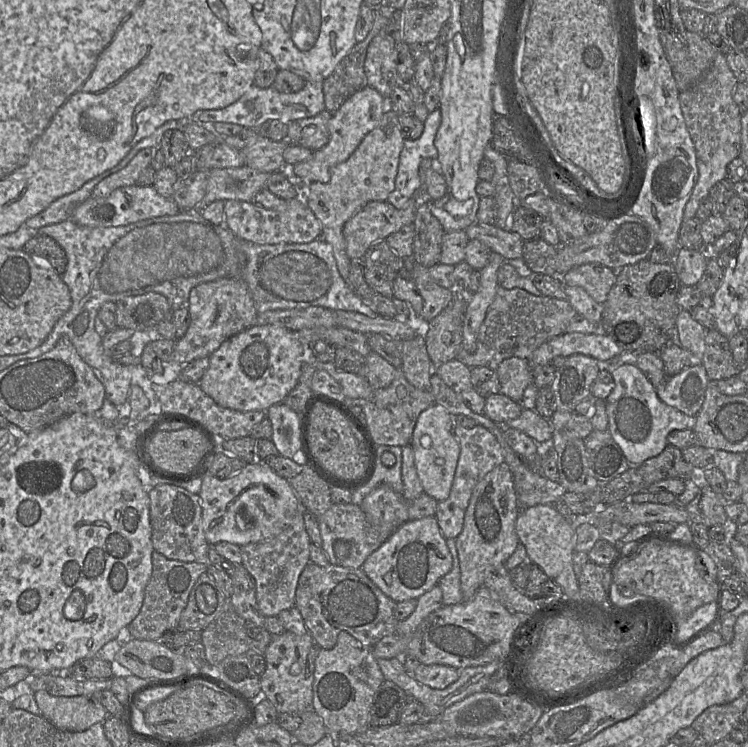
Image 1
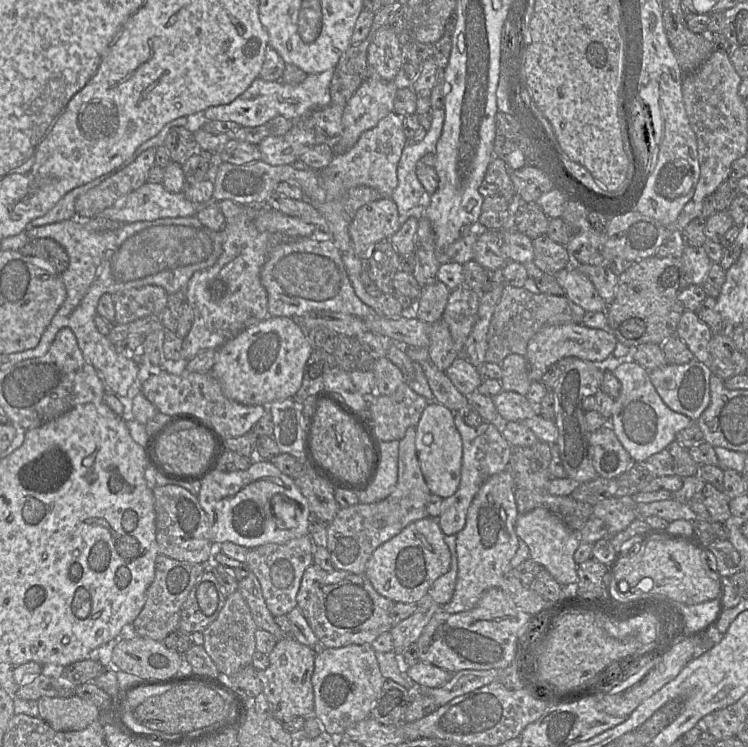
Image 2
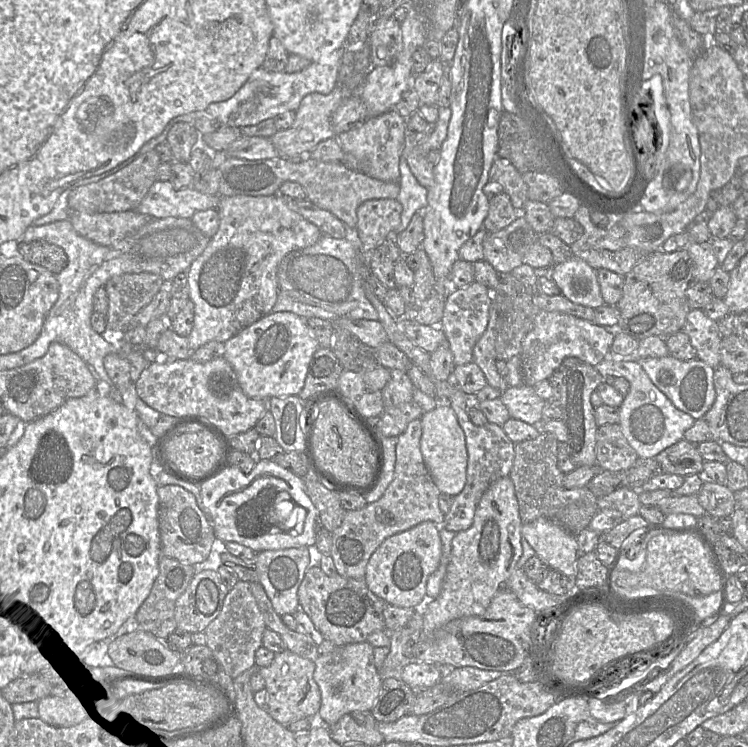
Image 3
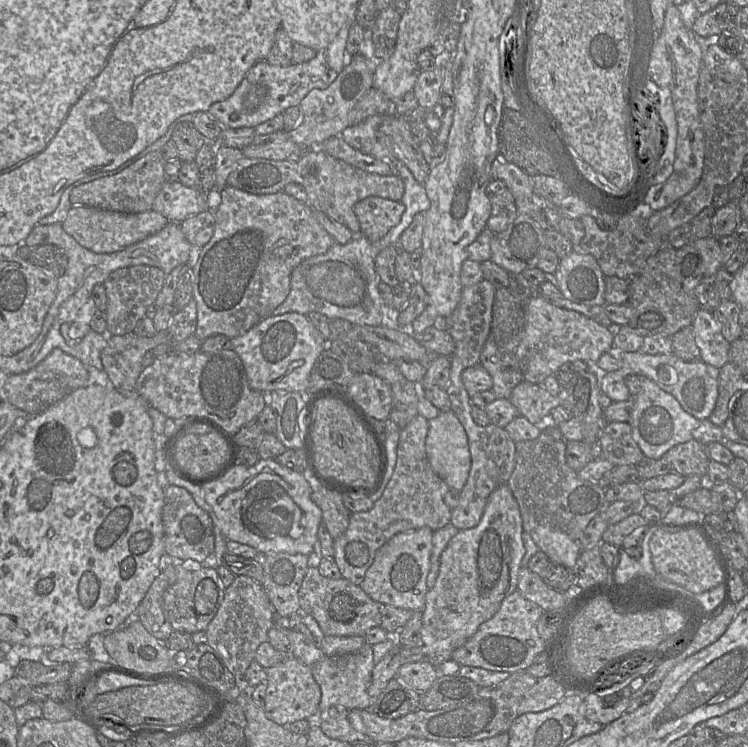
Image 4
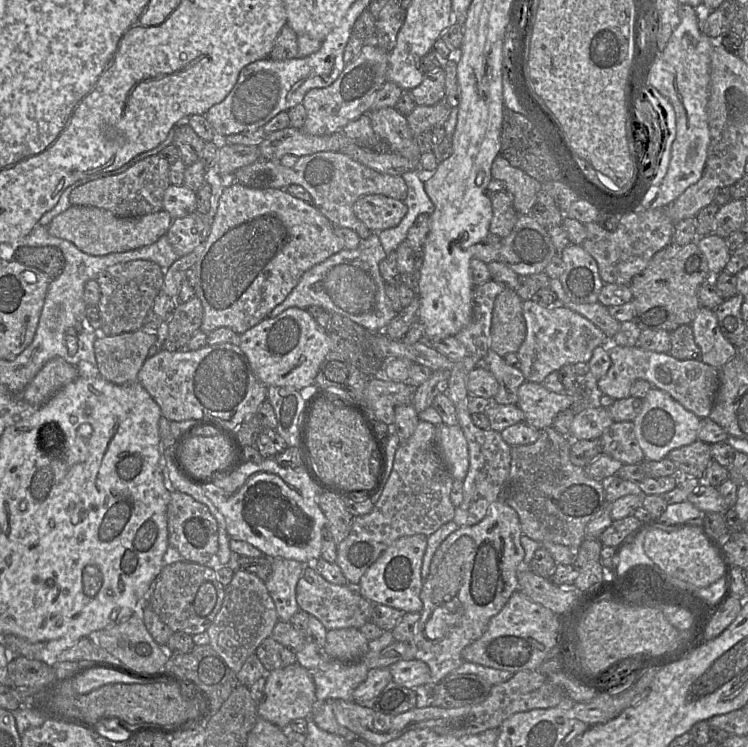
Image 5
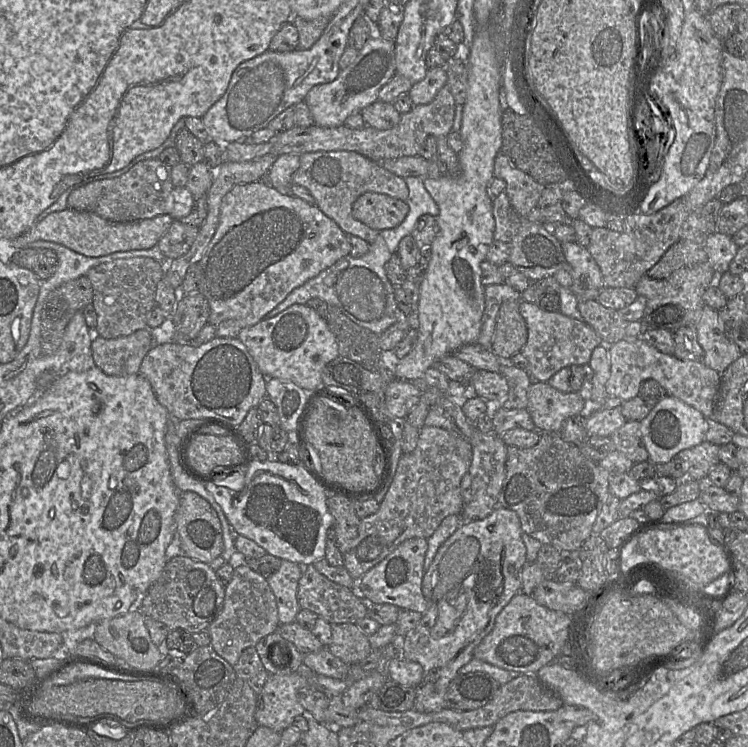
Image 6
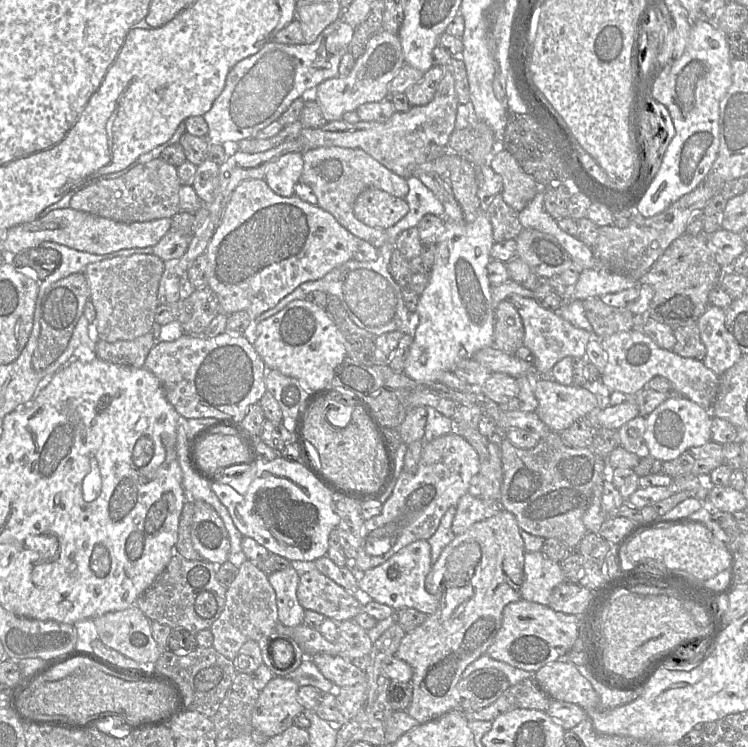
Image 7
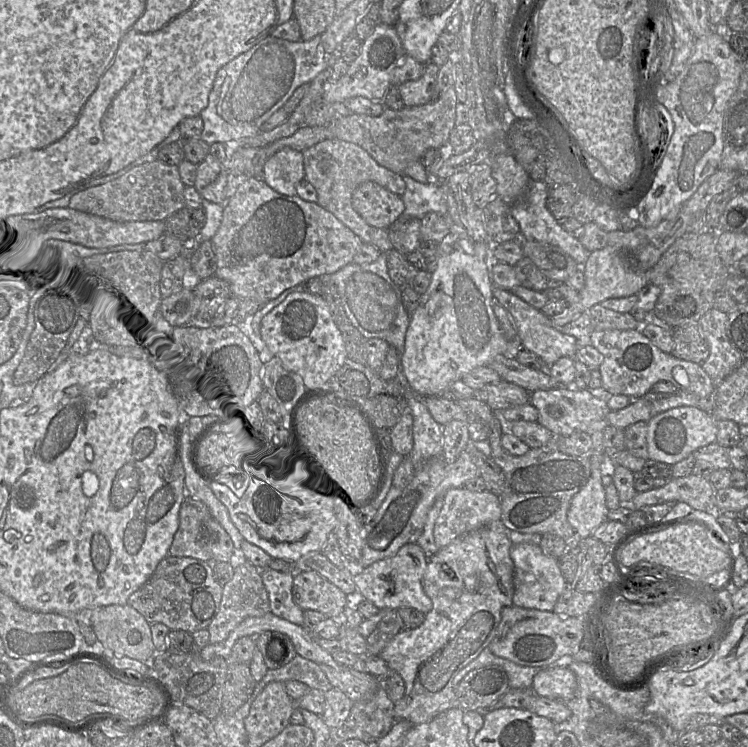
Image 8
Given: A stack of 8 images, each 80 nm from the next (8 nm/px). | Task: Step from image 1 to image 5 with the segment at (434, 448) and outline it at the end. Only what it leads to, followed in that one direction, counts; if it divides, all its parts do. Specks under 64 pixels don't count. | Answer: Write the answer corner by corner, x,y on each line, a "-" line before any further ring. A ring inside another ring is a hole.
459,425
436,426
437,452
454,480
464,481
469,469
468,443

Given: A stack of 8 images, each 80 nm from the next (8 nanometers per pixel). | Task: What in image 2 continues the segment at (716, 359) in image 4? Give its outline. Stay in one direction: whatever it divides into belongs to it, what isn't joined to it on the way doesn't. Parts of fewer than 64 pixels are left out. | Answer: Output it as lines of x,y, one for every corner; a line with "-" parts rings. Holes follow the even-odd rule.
684,311
678,323
676,335
686,343
696,360
710,368
709,343
713,333
695,312

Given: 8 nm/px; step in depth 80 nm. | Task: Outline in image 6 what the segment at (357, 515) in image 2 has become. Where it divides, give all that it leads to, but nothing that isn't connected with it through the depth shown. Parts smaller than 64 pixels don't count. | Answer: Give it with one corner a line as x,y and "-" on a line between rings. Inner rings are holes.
423,426
419,431
419,438
417,442
416,448
408,454
402,454
398,465
396,469
396,473
394,476
394,479
383,499
383,501
380,503
379,510
360,521
360,525
358,528
358,536
353,541
353,547
347,551
344,554
344,567
347,569
349,574
353,579
358,581
366,572
368,572
371,568
373,568
375,565
380,563
383,559
385,559
390,553
392,553
398,545
400,545
402,542
411,539
411,538
425,538
428,539
432,534
435,532
435,530
438,528
438,526
441,524
441,522
449,515
461,515
462,509
464,506
464,501
461,496
461,480
463,476
469,471
470,462
465,461
457,452
456,449
456,437
457,435
449,430
445,430
443,428
433,427
433,426

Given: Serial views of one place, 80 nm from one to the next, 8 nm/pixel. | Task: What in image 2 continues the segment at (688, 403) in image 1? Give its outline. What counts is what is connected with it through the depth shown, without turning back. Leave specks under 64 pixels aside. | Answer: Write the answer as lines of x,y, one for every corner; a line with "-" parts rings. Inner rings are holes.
696,359
681,365
669,364
648,371
649,378
663,402
673,411
696,422
710,403
711,369

